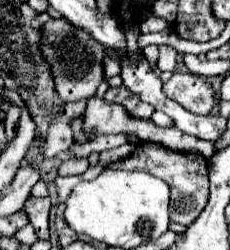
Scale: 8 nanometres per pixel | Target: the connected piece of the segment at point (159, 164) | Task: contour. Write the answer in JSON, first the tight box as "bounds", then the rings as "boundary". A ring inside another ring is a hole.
{"bounds":[112,141,208,225],"boundary":[[[140,141],[136,149],[122,161],[112,165],[114,169],[126,171],[146,171],[154,177],[160,177],[170,187],[170,219],[180,225],[190,225],[206,207],[208,201],[208,161],[196,153],[180,153],[164,149],[162,145]]]}

